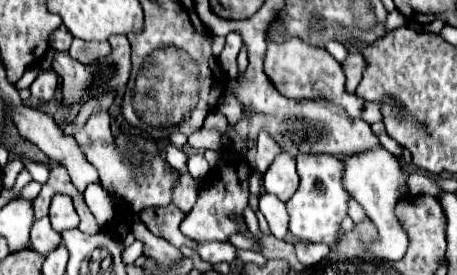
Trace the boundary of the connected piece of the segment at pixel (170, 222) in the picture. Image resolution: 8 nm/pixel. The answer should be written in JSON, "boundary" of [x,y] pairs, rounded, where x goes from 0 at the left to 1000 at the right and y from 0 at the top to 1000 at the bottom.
{"boundary":[[[365,745],[365,753],[322,753],[304,775],[309,804],[326,825],[330,847],[365,869],[383,898],[409,895],[420,909],[431,902],[429,876],[407,865],[392,840],[392,811],[400,804],[405,775],[387,745]]]}

